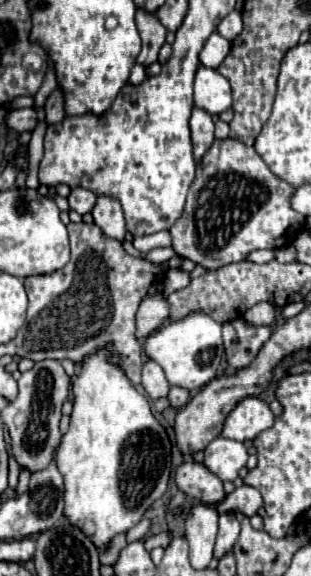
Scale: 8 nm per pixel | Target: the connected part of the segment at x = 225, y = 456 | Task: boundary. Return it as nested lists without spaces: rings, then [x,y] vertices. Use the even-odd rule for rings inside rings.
[[[218,436],[204,450],[204,466],[222,482],[234,482],[248,462],[248,452],[242,442]]]

